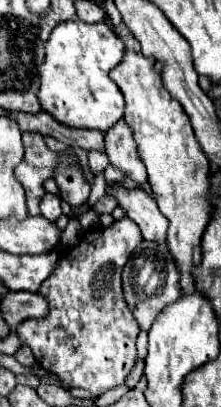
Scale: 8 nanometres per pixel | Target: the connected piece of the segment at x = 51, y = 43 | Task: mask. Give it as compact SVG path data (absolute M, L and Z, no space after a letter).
M79 18L59 22L45 44L41 90L37 94L41 108L61 124L107 132L121 120L125 110L123 94L109 78L109 72L123 60L123 54L123 40L105 22L87 24Z

